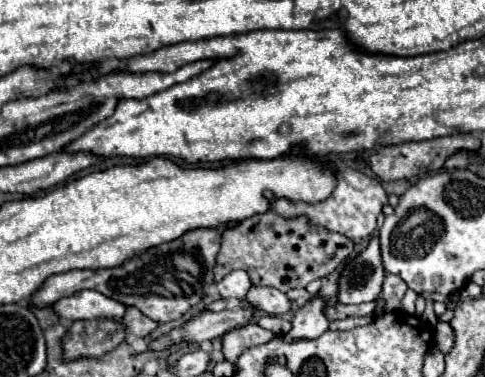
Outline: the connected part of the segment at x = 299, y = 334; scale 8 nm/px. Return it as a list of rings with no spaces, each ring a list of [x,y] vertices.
[[[319,297],[309,299],[293,315],[291,331],[287,335],[283,335],[281,339],[285,343],[291,343],[291,341],[299,341],[299,339],[317,339],[317,337],[321,337],[327,331],[327,327],[329,327],[329,321],[325,319],[323,309],[325,309],[325,301],[323,299],[319,299]]]

